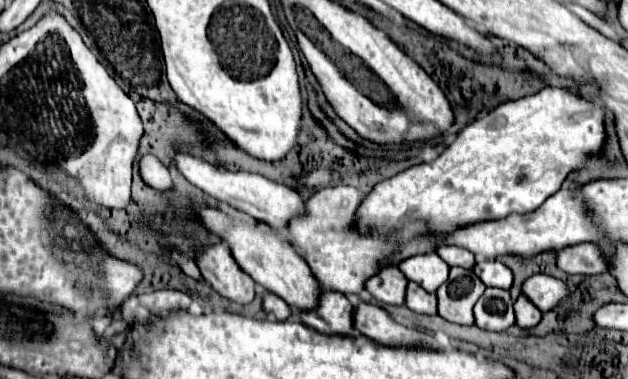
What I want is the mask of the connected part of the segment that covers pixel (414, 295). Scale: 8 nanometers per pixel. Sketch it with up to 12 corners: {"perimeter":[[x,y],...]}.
{"perimeter":[[408,282],[404,304],[416,314],[436,314],[436,294]]}

